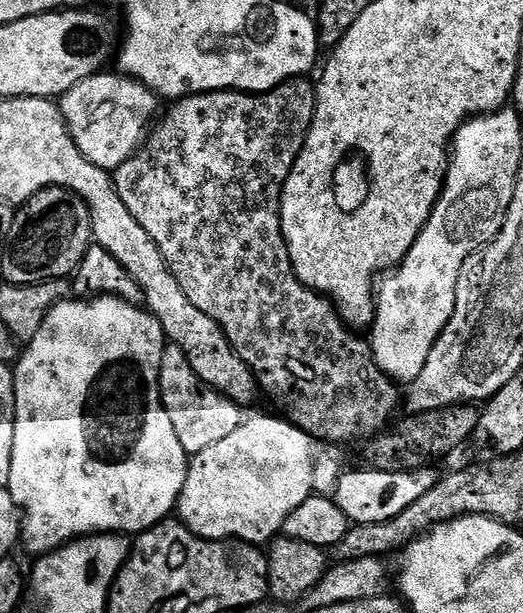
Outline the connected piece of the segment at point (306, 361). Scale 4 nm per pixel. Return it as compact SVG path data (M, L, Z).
M292 79L284 81L267 93L241 93L238 89L218 89L212 93L194 93L191 97L176 100L172 104L175 106L172 107L171 113L164 117L163 122L159 121L150 130L149 136L132 157L114 171L113 180L117 195L121 195L133 219L137 219L137 223L145 227L153 243L157 243L161 255L167 260L171 274L175 276L177 283L181 283L181 291L185 291L189 303L193 303L197 311L205 311L209 319L213 319L223 328L228 343L235 348L237 356L251 368L262 392L264 389L269 396L276 397L287 408L286 416L291 424L304 429L315 441L338 443L337 441L361 440L362 442L364 439L374 437L376 433L382 433L392 424L391 416L394 415L395 408L401 405L400 386L384 373L382 367L375 361L370 344L364 338L362 341L359 338L362 336L339 316L334 304L324 294L315 292L305 283L301 283L301 279L297 279L287 250L287 240L283 234L281 219L283 188L293 171L299 152L303 150L307 132L310 131L313 123L315 91L316 86L312 82L310 85L307 79Z

